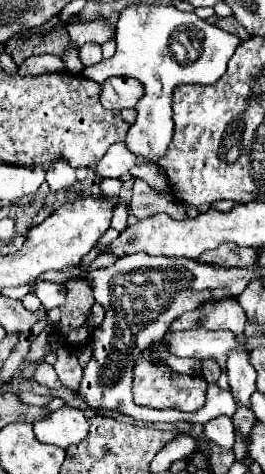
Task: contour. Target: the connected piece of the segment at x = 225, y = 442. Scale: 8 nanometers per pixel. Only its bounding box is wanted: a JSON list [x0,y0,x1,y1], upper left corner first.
[205,416,235,448]

